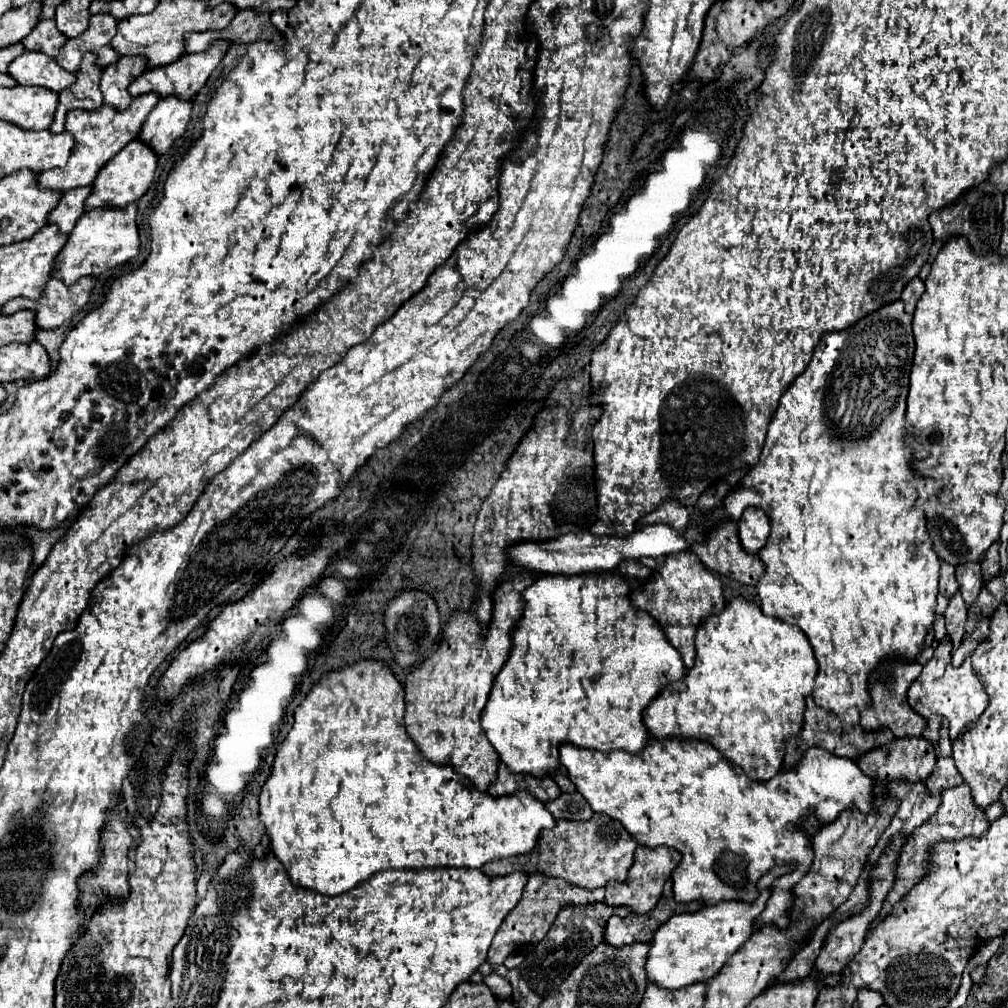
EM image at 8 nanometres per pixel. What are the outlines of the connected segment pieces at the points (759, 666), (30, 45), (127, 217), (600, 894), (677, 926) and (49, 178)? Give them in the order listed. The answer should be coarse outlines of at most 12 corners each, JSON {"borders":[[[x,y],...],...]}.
{"borders":[[[732,598],[644,710],[752,780],[782,770],[818,672],[806,634]],[[42,20],[22,40],[26,52],[58,56],[66,42],[54,20]],[[136,204],[84,212],[52,278],[70,286],[138,254]],[[530,874],[522,900],[488,950],[502,964],[512,950],[538,944],[566,904],[604,900],[586,888]],[[770,886],[670,918],[650,942],[646,974],[678,990],[714,978],[750,938]],[[150,92],[122,112],[70,110],[76,142],[64,168],[38,174],[38,188],[64,194],[90,186],[156,106]]]}

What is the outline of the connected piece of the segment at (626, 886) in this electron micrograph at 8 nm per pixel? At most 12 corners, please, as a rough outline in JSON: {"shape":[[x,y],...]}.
{"shape":[[638,846],[624,882],[606,884],[610,906],[650,912],[678,864],[670,846]]}

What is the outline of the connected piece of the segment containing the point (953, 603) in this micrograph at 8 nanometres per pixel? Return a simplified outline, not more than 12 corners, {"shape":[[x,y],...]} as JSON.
{"shape":[[960,592],[944,612],[948,636],[964,636],[968,606]]}

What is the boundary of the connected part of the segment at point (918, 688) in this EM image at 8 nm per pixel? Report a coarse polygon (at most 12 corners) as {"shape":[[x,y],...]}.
{"shape":[[952,642],[910,686],[908,704],[936,742],[942,718],[956,740],[986,710],[970,658],[952,666]]}

